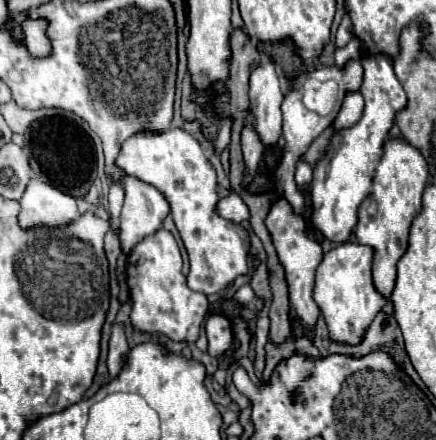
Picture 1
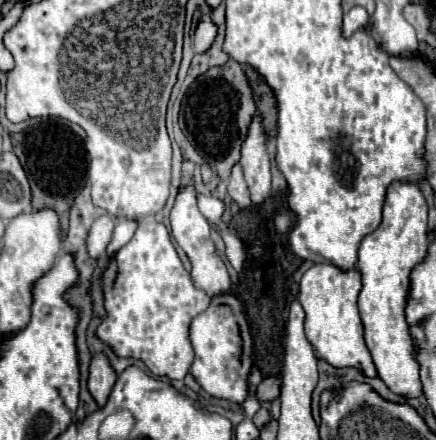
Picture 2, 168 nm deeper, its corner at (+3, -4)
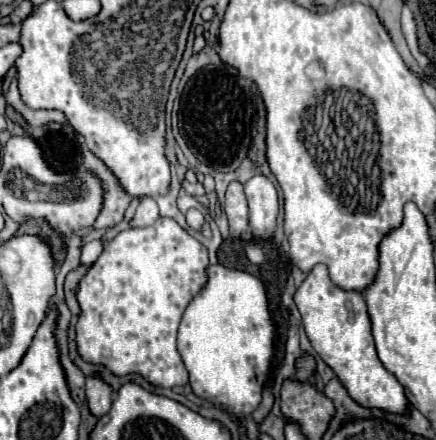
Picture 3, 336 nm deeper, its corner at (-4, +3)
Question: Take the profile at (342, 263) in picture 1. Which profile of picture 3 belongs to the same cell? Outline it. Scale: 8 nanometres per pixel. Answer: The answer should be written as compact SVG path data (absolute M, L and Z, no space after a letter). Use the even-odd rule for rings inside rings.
M316 265L296 291L294 301L302 313L304 329L314 351L336 373L348 395L358 405L396 415L410 415L410 403L404 395L404 387L390 371L386 371L376 355L366 301L360 293L336 287L328 277L326 265Z

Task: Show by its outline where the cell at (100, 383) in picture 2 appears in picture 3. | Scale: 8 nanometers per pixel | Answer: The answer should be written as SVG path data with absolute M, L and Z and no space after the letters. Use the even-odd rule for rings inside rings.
M88 377L86 379L86 401L88 401L90 413L94 417L102 417L104 413L108 413L112 405L112 387L96 377Z

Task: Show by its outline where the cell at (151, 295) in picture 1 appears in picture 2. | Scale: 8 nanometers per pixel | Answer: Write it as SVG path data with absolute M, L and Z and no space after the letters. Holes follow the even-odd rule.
M143 220L135 236L111 258L109 268L103 274L103 292L107 316L97 328L97 336L105 340L117 356L135 356L147 364L155 376L169 376L171 380L181 380L193 364L193 346L189 340L189 324L201 314L211 298L197 290L189 278L189 272L183 268L175 246L171 242L169 230L155 220Z

